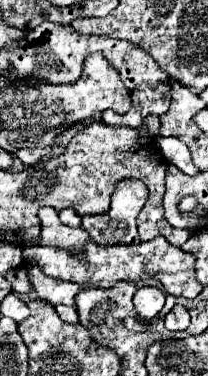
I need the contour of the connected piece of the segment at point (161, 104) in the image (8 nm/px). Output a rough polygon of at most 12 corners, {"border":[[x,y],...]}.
{"border":[[137,85],[131,109],[103,113],[111,125],[139,127],[145,115],[167,113],[171,85]]}

